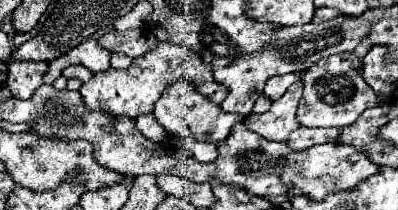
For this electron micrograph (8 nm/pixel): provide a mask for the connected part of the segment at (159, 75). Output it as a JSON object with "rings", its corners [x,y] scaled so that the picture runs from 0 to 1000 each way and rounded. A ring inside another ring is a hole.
{"rings":[[[399,195],[399,210],[379,248],[339,276],[319,333],[274,324],[264,343],[234,352],[234,371],[224,390],[204,400],[198,438],[209,448],[214,505],[229,524],[259,524],[259,533],[274,524],[274,543],[284,543],[284,552],[319,543],[324,562],[344,562],[354,543],[384,533],[384,495],[405,457],[410,419],[420,419],[420,400],[435,400],[450,381],[485,381],[495,400],[500,438],[510,438],[515,457],[520,457],[515,419],[530,410],[523,467],[545,500],[555,500],[570,457],[565,410],[535,381],[530,314],[510,305],[510,286],[495,248],[480,248],[465,219],[425,210],[420,195]]]}

